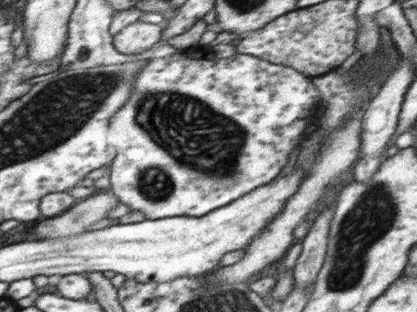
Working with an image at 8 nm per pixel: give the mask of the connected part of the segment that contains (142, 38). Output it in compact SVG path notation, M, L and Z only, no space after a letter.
M137 20L117 35L113 35L113 43L119 53L133 55L154 48L161 36L162 29L159 24L139 22Z

